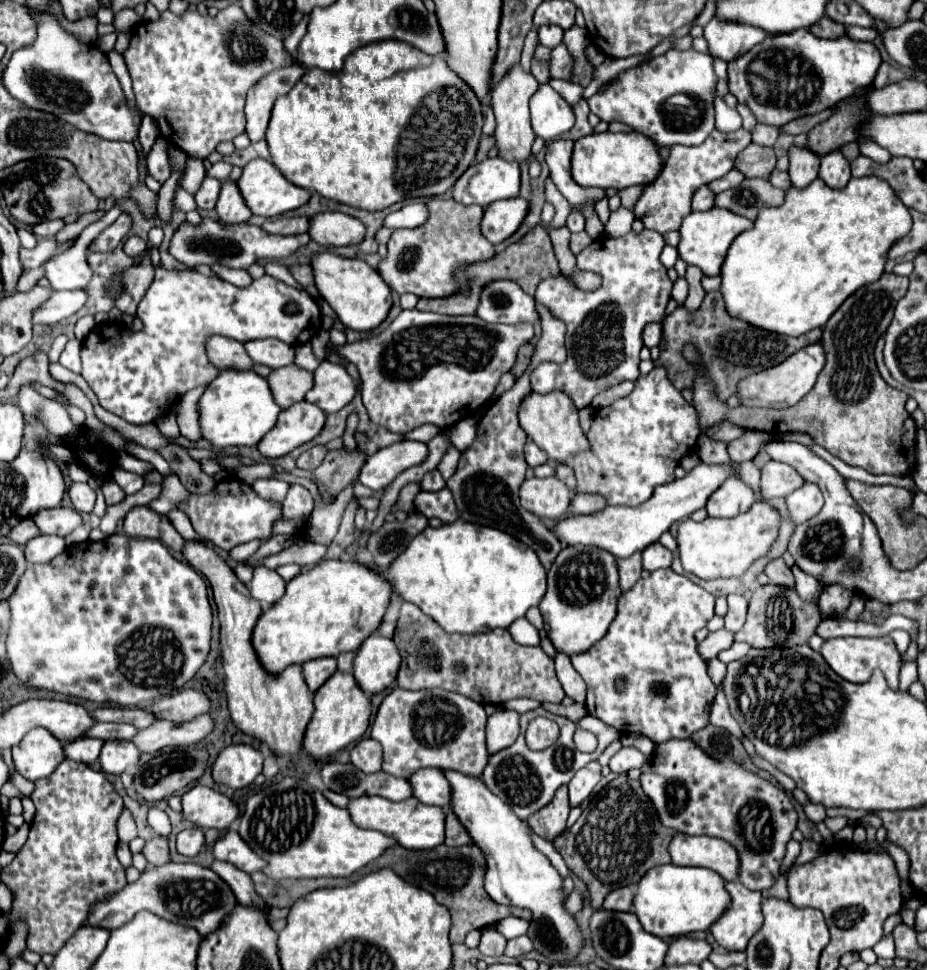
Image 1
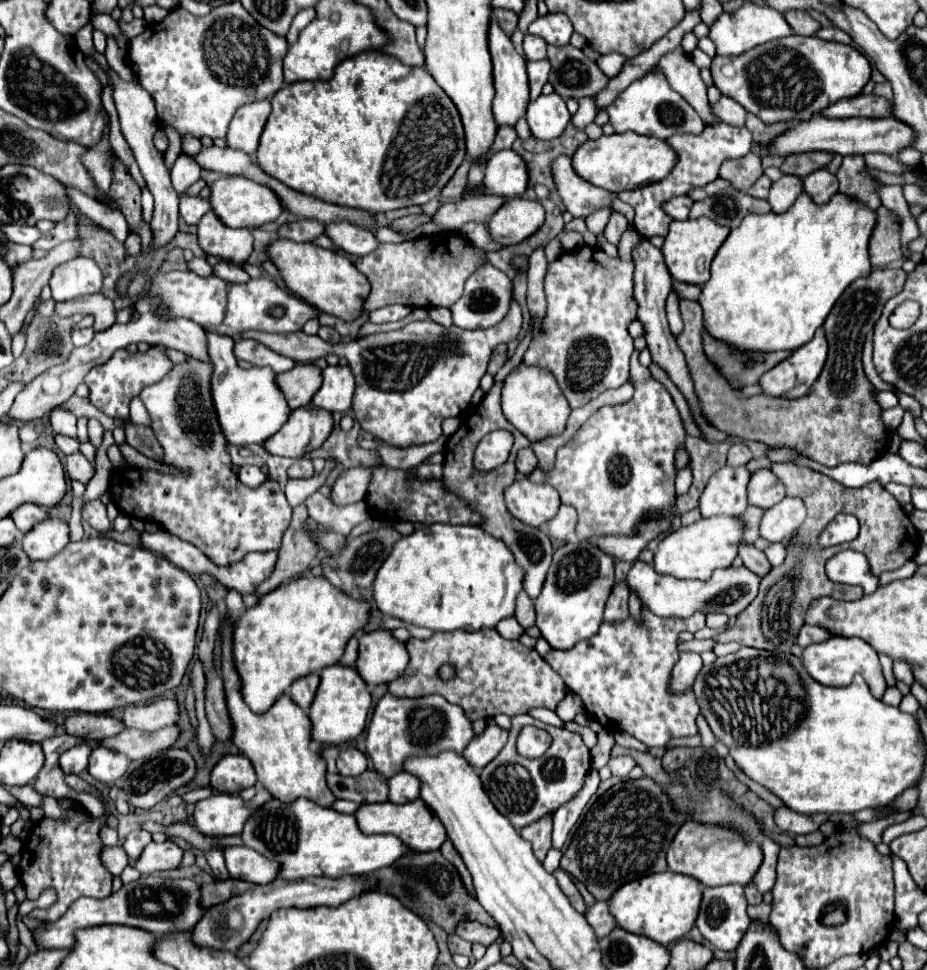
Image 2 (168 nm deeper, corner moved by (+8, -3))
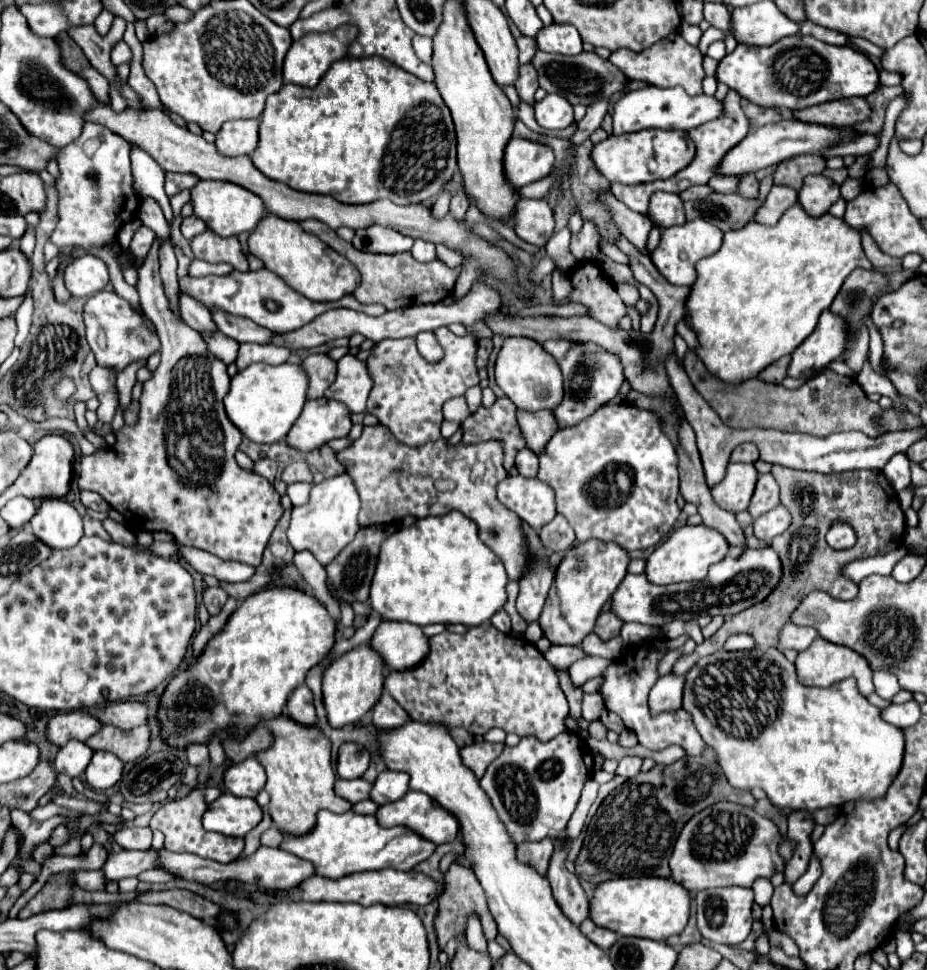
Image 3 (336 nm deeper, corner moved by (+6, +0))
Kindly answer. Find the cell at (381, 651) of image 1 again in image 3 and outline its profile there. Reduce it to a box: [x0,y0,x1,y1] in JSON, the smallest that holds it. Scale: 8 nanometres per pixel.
[370,620,428,670]

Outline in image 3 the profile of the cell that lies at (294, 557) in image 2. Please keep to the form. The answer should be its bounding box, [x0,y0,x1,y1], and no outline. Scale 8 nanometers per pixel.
[222,508,296,600]

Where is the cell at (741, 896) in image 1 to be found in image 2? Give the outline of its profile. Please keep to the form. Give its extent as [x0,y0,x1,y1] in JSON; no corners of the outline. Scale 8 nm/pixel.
[696,885,750,951]

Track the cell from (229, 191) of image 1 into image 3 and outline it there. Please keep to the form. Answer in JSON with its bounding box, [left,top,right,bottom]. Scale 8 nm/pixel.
[190,232,248,272]

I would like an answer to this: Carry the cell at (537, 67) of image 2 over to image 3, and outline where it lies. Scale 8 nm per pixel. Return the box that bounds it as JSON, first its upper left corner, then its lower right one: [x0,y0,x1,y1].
[516,64,538,106]

